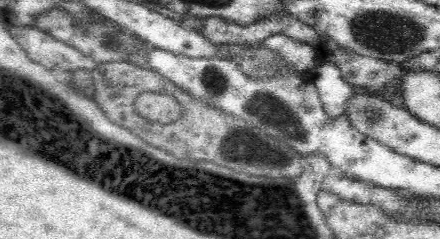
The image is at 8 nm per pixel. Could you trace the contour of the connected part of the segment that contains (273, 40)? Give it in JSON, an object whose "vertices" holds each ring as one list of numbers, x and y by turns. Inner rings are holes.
{"vertices":[[274,34,267,37,261,45,267,45,276,53,279,53,297,71,305,71,316,67,320,61,318,53,309,43,301,43,301,41,291,39,287,35]]}

